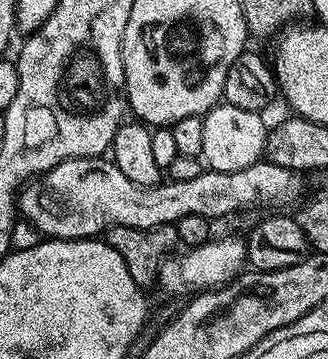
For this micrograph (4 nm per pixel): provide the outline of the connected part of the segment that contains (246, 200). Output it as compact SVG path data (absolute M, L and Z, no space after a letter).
M81 156L75 160L65 160L60 162L52 170L43 172L40 179L35 178L25 185L19 191L18 203L16 205L17 211L20 213L21 219L25 223L30 224L38 229L43 237L51 240L88 240L97 237L99 234L105 233L108 228L115 228L116 226L132 226L133 228L159 228L165 224L177 225L180 218L188 218L188 214L200 214L204 218L208 218L212 222L218 222L225 216L230 216L233 212L242 212L245 208L262 208L265 204L288 204L296 199L302 192L302 180L304 180L303 173L294 172L290 168L284 166L276 166L270 163L269 160L262 158L257 164L248 166L244 170L236 170L234 173L222 173L211 170L204 170L200 174L196 174L196 178L191 178L185 182L176 182L175 180L167 179L165 182L159 182L152 186L136 186L136 182L130 181L127 176L114 165L113 159L110 158L95 158L92 156Z

